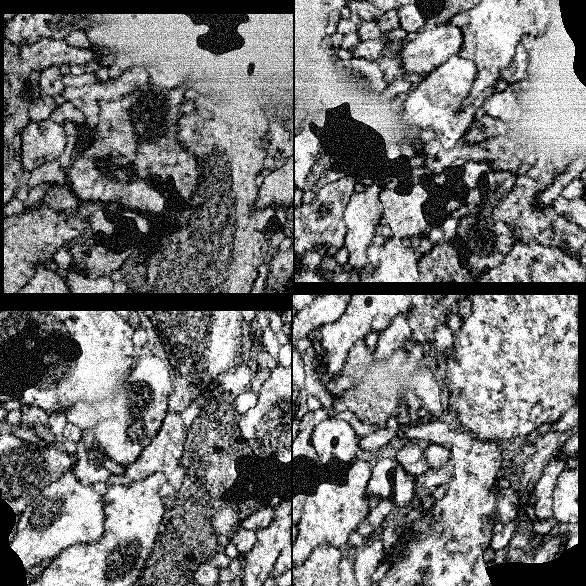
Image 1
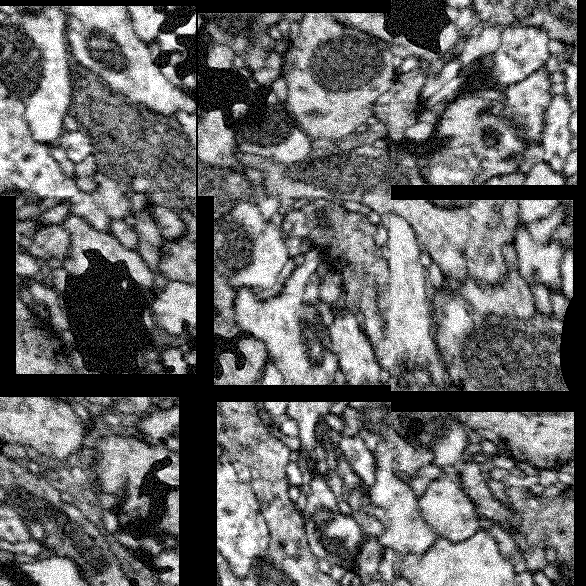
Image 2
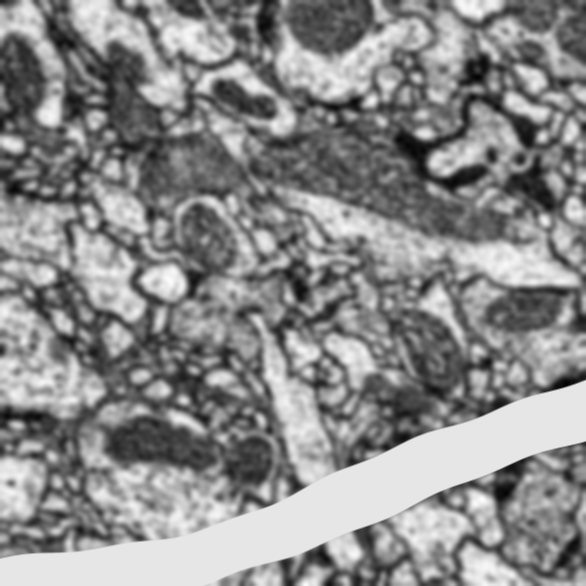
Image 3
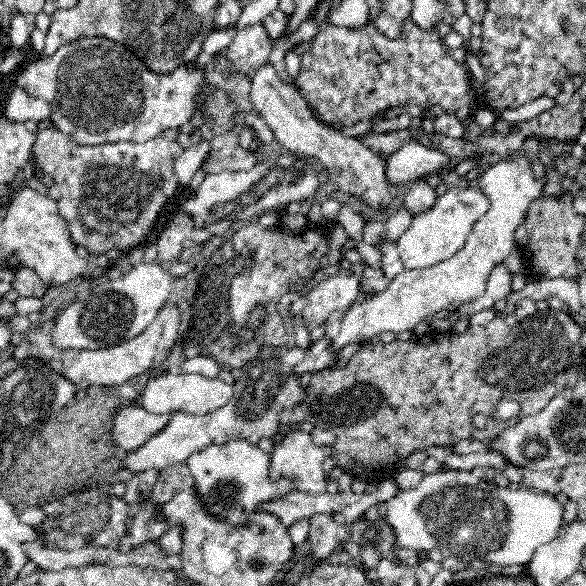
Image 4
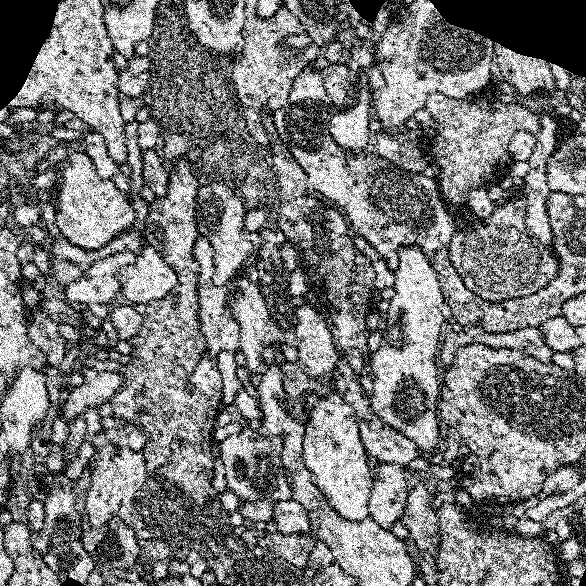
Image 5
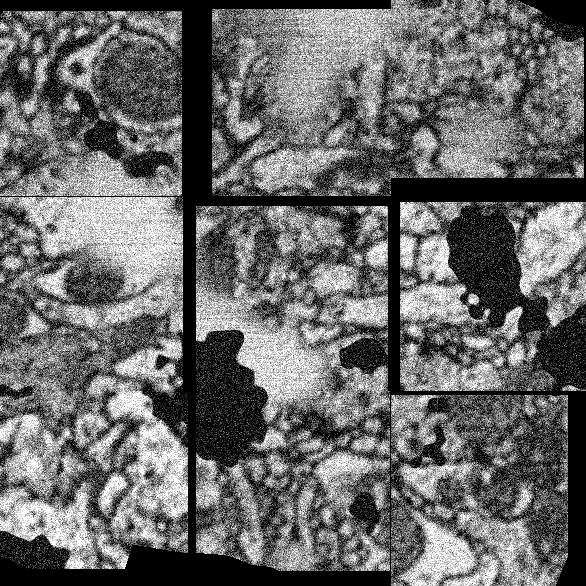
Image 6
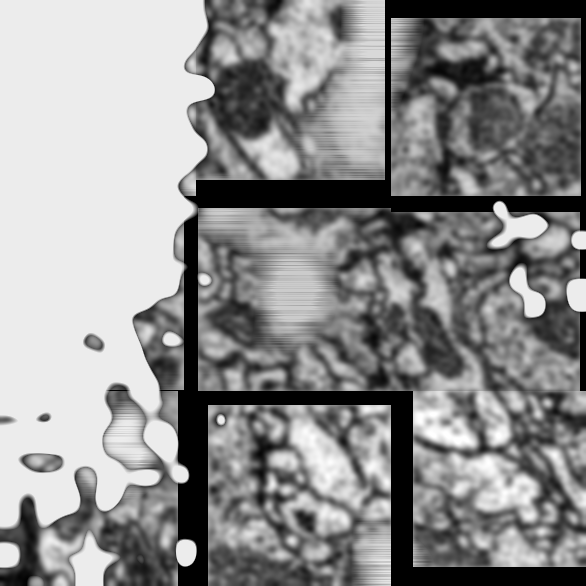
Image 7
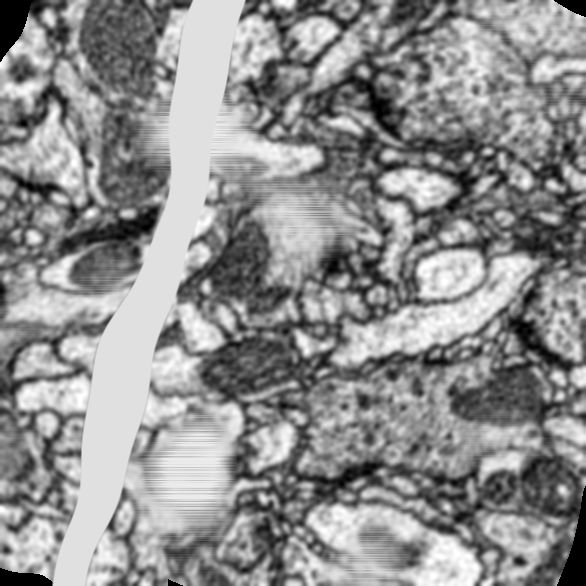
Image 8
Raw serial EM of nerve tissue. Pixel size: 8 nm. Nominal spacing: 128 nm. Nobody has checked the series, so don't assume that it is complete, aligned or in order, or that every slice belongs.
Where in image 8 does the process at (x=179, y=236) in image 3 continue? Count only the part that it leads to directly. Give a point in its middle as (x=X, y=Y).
(x=168, y=368)

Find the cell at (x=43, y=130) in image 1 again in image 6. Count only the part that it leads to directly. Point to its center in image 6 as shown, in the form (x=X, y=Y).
(x=142, y=86)

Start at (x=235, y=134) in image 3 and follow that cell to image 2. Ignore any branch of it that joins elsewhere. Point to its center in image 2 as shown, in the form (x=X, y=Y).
(x=214, y=140)

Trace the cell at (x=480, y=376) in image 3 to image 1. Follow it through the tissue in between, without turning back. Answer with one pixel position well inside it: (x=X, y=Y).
(x=372, y=49)

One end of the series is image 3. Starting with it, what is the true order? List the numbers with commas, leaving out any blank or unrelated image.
3, 1, 2, 5, 7, 6, 4, 8

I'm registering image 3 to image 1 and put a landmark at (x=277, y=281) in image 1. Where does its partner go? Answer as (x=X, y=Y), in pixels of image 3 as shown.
(x=332, y=254)

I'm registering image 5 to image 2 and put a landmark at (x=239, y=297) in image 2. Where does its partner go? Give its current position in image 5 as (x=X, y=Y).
(x=205, y=282)

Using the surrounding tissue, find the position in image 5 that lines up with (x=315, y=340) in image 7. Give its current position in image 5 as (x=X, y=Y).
(x=317, y=302)

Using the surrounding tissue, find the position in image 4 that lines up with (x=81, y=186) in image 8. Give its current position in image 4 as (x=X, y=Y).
(x=50, y=245)

